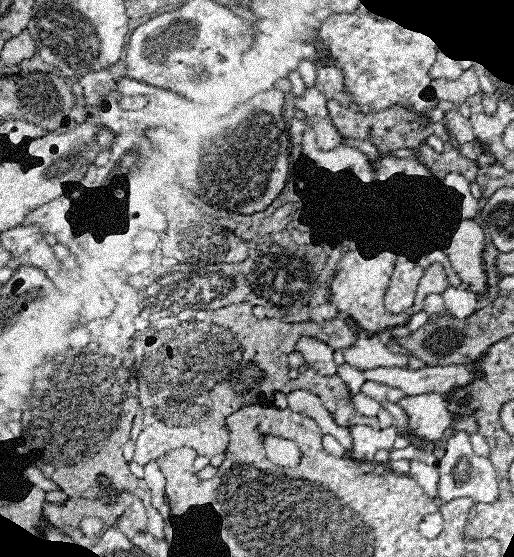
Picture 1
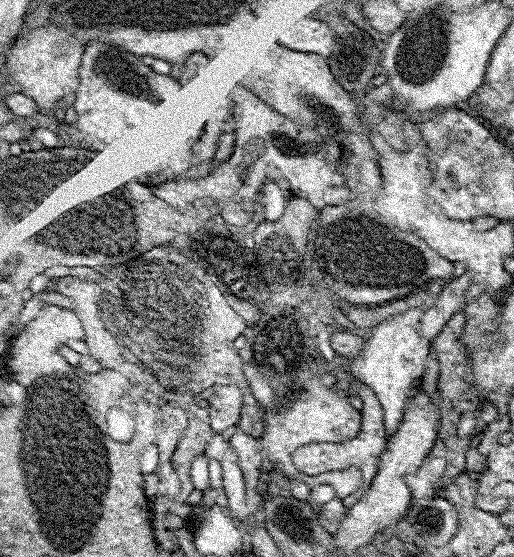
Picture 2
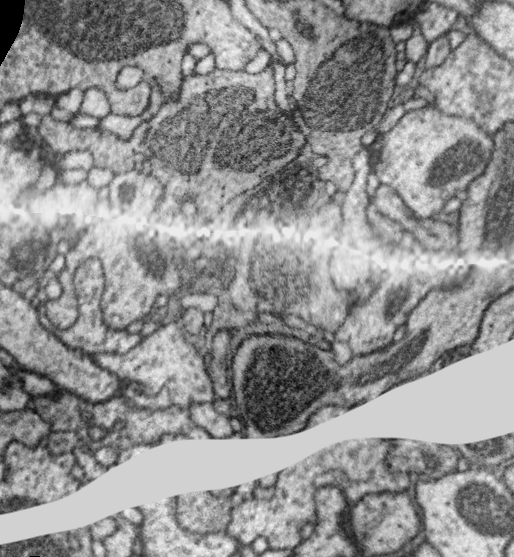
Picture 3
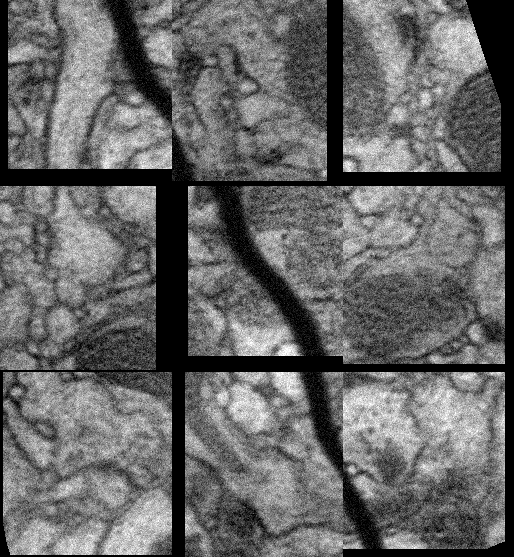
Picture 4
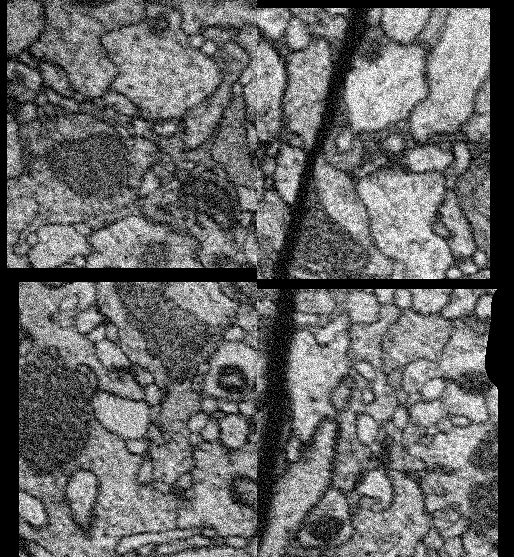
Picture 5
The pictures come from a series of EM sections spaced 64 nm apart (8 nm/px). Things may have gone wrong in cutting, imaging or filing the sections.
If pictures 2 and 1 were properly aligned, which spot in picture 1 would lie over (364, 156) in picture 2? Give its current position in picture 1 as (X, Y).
(144, 136)

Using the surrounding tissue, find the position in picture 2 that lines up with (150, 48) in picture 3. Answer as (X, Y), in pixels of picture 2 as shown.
(87, 410)

